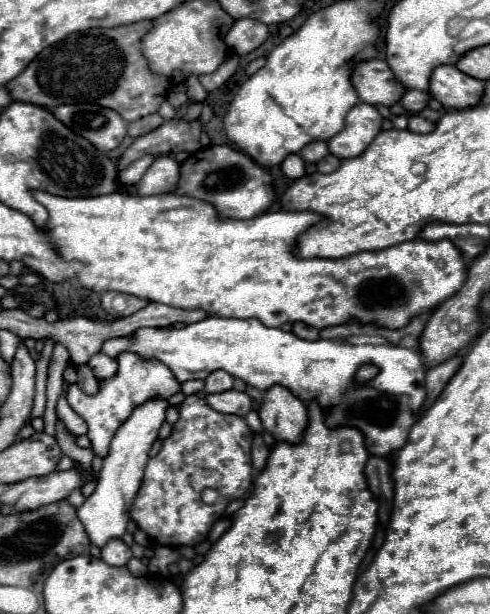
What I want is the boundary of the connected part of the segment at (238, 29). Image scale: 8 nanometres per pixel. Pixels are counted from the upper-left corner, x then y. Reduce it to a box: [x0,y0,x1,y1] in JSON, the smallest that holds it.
[225,19,267,55]

